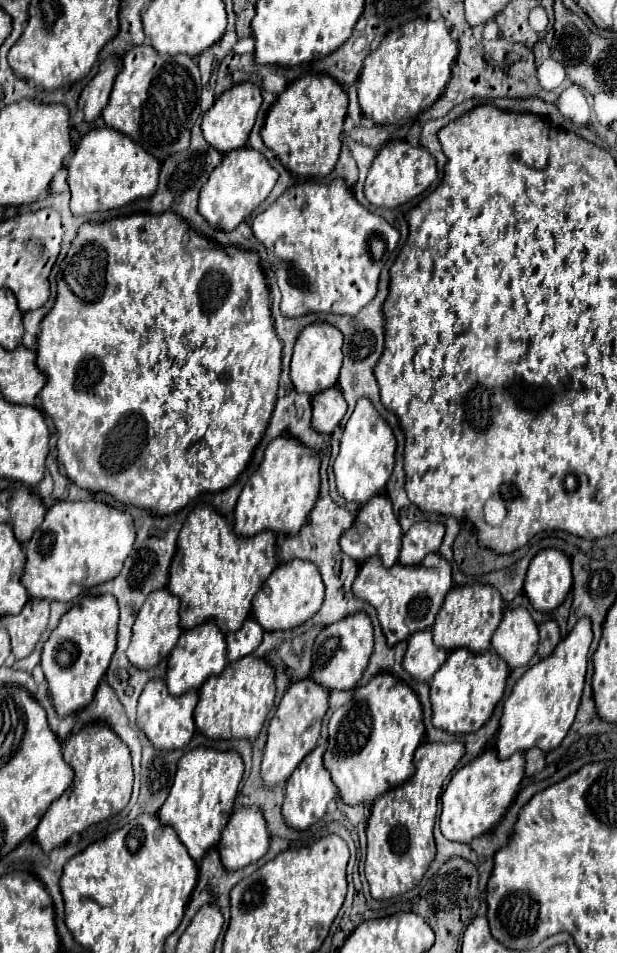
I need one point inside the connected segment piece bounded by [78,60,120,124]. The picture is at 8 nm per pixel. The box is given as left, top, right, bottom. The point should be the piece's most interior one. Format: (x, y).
(94, 97)

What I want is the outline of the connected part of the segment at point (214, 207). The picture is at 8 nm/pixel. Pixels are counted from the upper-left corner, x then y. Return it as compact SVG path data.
M248 146L234 150L224 156L224 160L210 174L208 182L202 186L198 212L210 224L210 228L234 230L244 218L252 214L254 208L258 208L266 200L276 180L278 180L278 172L268 164L262 152L256 152Z

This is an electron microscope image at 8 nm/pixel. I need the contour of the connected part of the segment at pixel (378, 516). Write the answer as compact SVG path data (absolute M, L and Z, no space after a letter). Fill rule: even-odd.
M376 494L376 496L372 496L372 500L368 500L368 502L360 508L360 512L358 512L358 516L356 516L352 528L342 534L342 538L340 538L340 548L342 548L352 560L356 560L356 562L366 562L368 558L378 556L378 558L382 560L382 564L384 564L386 568L390 568L390 566L394 566L394 564L398 562L400 540L402 540L402 528L400 528L400 524L398 524L396 516L394 516L392 502L388 500L386 494Z

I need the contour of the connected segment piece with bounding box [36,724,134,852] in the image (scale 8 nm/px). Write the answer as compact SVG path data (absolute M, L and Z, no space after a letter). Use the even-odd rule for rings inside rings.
M90 724L74 732L64 744L64 760L74 770L74 782L70 798L58 798L36 828L36 840L44 852L62 846L72 834L84 832L88 826L122 812L132 796L134 774L130 750L106 724Z

